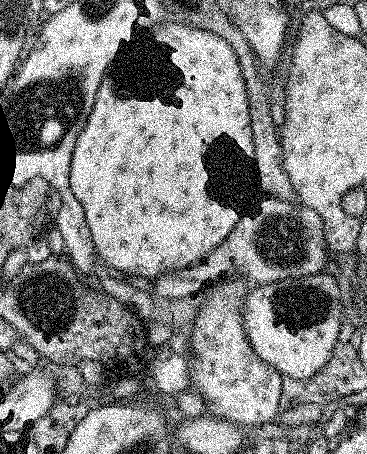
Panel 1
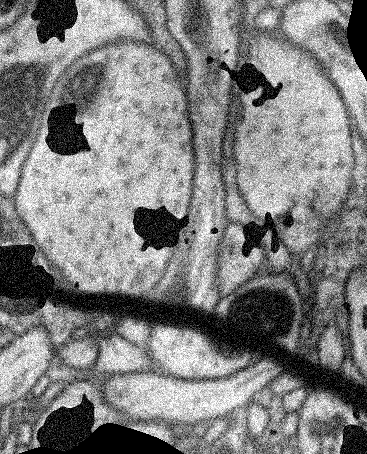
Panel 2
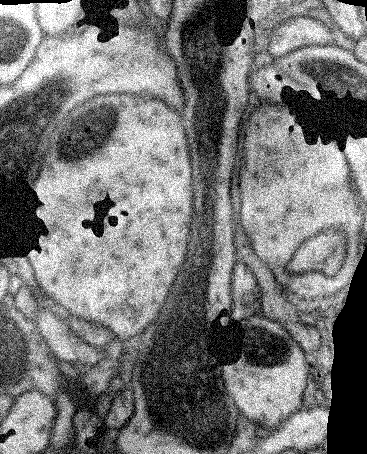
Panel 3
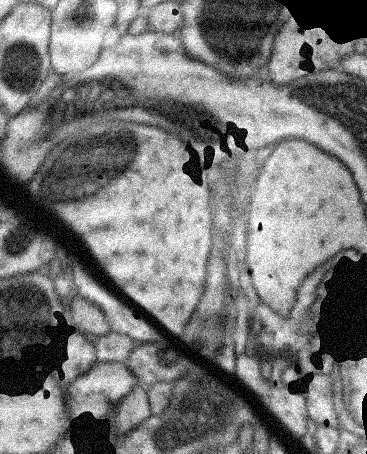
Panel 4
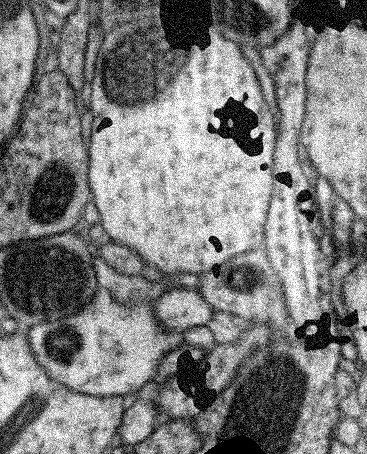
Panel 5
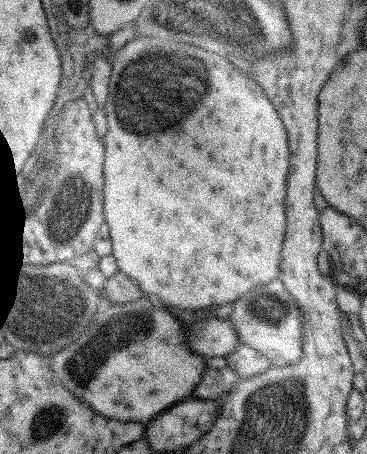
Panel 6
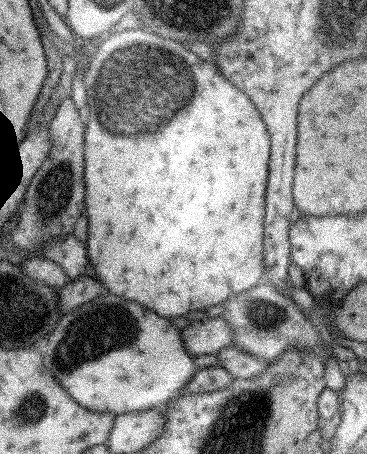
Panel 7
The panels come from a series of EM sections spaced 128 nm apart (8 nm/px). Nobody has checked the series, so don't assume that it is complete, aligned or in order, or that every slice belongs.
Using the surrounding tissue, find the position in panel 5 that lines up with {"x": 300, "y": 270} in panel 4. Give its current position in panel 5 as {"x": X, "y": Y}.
{"x": 360, "y": 144}

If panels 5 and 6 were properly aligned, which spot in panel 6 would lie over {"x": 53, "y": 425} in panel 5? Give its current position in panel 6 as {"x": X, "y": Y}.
{"x": 58, "y": 452}

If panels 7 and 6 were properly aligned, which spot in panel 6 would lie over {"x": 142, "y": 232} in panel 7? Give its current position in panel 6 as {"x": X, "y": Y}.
{"x": 168, "y": 230}

